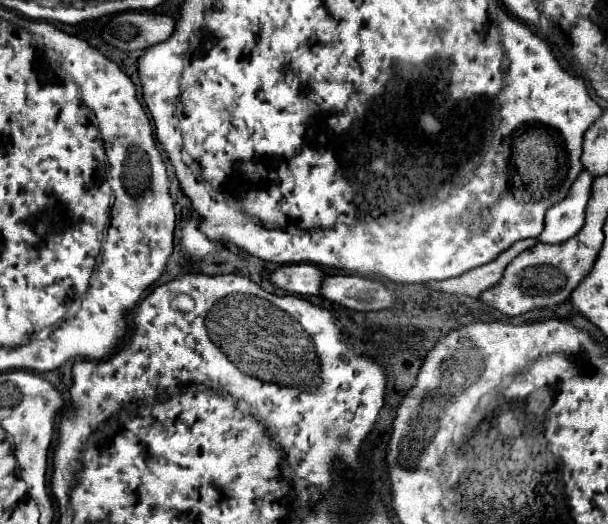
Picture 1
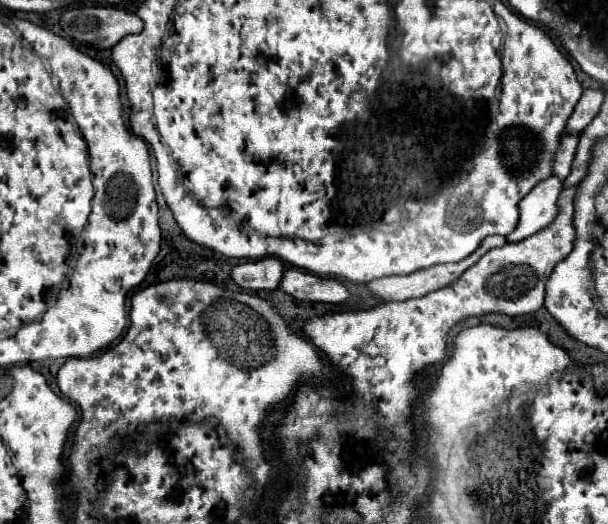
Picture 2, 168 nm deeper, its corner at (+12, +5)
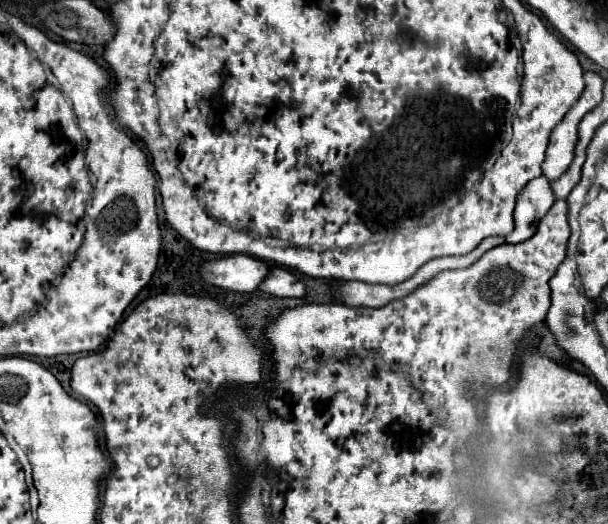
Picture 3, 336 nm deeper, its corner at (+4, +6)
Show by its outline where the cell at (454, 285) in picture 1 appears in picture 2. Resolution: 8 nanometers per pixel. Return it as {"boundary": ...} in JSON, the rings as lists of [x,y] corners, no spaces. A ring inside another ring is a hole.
{"boundary":[[[492,235],[492,237],[486,237],[480,247],[470,253],[464,261],[458,261],[458,263],[448,263],[448,265],[432,265],[428,269],[420,269],[412,275],[392,275],[392,277],[382,277],[382,279],[376,279],[376,281],[370,281],[366,287],[372,295],[376,295],[380,301],[408,301],[408,299],[416,299],[416,297],[424,297],[426,293],[434,291],[434,289],[440,289],[452,281],[456,281],[468,267],[472,267],[486,251],[494,249],[494,247],[502,247],[506,243],[506,237],[498,237],[498,235]]]}

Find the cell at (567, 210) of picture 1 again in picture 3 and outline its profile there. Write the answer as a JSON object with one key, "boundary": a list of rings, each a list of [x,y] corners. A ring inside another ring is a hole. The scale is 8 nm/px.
{"boundary":[[[540,176],[532,180],[528,188],[520,194],[520,200],[516,202],[514,208],[514,230],[506,236],[506,242],[518,244],[528,240],[536,228],[538,222],[546,216],[546,212],[552,208],[556,202],[554,192],[550,188],[550,180],[546,176]]]}

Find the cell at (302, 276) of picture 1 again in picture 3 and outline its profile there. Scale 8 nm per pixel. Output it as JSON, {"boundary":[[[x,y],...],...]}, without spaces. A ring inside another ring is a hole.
{"boundary":[[[236,254],[236,256],[204,262],[200,274],[204,282],[226,290],[254,292],[270,274],[270,266],[252,256]]]}

